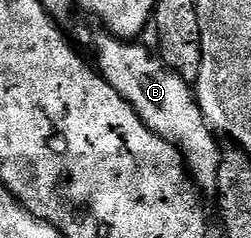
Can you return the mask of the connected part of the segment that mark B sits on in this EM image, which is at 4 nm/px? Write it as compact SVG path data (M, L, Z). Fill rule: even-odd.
M98 27L90 37L90 45L98 56L96 68L102 78L129 103L153 133L172 142L181 151L186 159L186 168L199 190L206 195L217 194L216 175L220 175L224 149L218 146L219 138L202 114L191 82L185 81L174 69L169 69L153 48L145 49L138 44L142 43L115 37L104 27Z

